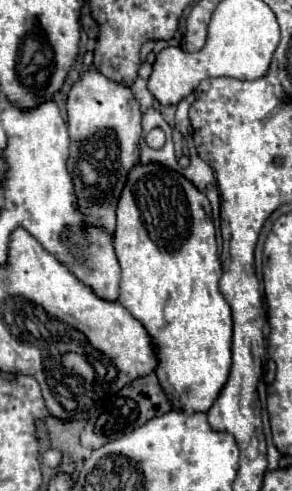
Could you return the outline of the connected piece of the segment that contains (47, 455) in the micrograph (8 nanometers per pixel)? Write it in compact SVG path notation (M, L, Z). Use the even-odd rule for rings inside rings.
M46 450L42 452L42 462L48 466L48 468L58 468L62 464L62 452L60 450Z

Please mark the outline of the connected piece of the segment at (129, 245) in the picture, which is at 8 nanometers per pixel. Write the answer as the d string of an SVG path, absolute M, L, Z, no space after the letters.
M156 162L136 164L120 194L116 218L114 248L122 266L120 304L144 324L154 340L156 354L160 356L160 368L156 368L156 374L160 384L164 384L164 392L168 392L168 398L172 400L172 408L188 414L208 412L220 394L232 364L232 316L230 306L218 288L222 266L214 238L210 202L180 172Z

